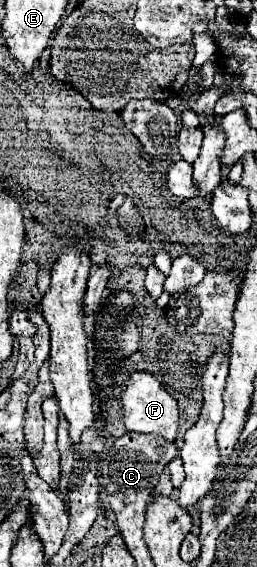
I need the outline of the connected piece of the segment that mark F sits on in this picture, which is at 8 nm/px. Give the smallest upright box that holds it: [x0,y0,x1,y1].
[119,371,179,441]

